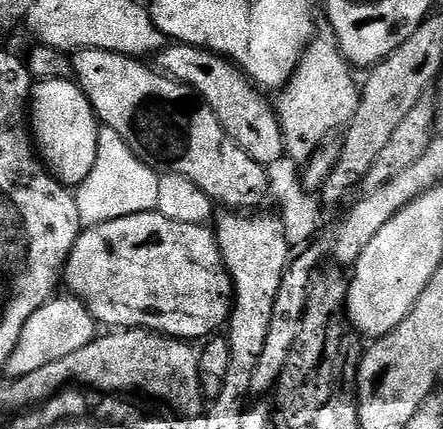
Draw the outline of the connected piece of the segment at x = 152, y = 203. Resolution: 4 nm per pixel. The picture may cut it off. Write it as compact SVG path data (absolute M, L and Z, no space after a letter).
M105 132L98 137L95 168L91 176L87 176L87 180L83 180L83 184L75 190L79 216L86 227L98 226L101 222L119 220L132 214L142 214L148 210L156 211L159 174L152 170L154 167L148 161L145 163L140 160L145 161L138 157L134 147L121 139L120 134Z

